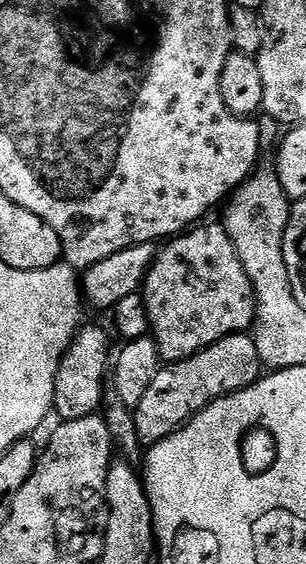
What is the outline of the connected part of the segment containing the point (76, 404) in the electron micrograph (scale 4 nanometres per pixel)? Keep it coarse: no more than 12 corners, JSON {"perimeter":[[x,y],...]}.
{"perimeter":[[86,323],[59,362],[62,421],[100,413],[111,372],[109,332]]}

